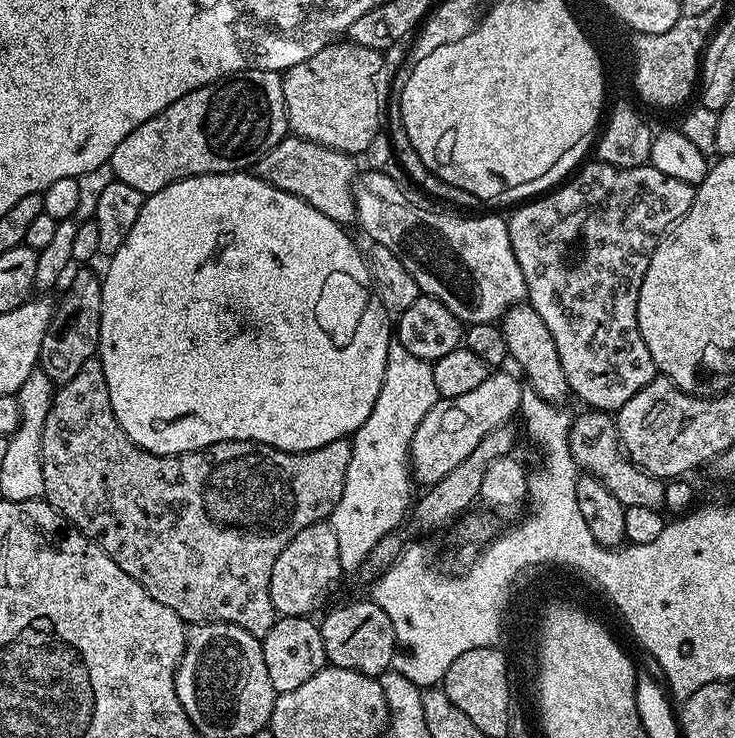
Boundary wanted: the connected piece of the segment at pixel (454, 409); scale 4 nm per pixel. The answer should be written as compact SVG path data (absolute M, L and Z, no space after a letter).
M504 370L493 371L482 382L482 386L470 390L458 398L449 400L437 399L436 404L422 418L422 426L414 430L414 438L410 446L410 471L415 483L420 486L437 484L490 430L503 428L509 423L511 416L515 417L520 410L521 381Z

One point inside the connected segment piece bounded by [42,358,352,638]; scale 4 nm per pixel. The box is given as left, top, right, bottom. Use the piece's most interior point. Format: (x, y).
(200, 531)

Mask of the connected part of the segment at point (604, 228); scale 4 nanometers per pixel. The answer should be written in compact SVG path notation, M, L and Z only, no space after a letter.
M591 163L557 192L524 202L507 222L514 258L518 258L522 278L526 278L527 303L538 310L538 318L546 322L554 337L569 393L589 409L612 414L658 375L638 330L638 290L642 290L642 278L646 278L646 266L650 266L658 242L688 213L696 188L682 178L662 174L651 163L637 168Z

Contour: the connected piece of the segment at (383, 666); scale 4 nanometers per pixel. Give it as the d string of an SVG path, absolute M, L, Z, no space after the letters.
M365 598L340 604L330 609L319 625L326 661L331 667L354 670L363 676L377 678L383 677L392 668L392 659L396 653L394 622L390 622L390 614L386 614L386 610L382 610L375 600Z

